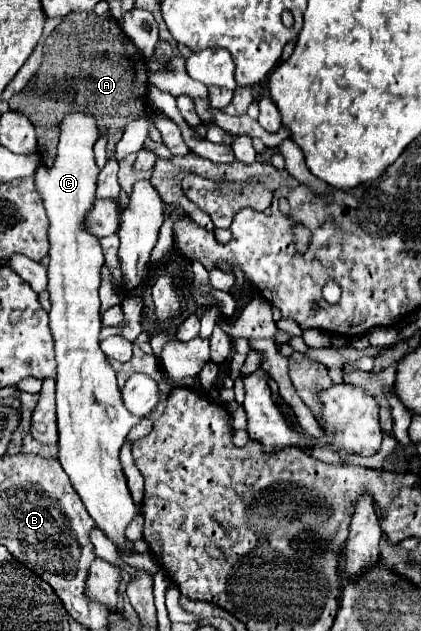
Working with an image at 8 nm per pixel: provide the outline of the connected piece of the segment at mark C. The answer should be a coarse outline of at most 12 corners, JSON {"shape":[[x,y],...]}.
{"shape":[[96,116],[60,122],[50,218],[60,464],[118,554],[134,424],[100,350]]}

